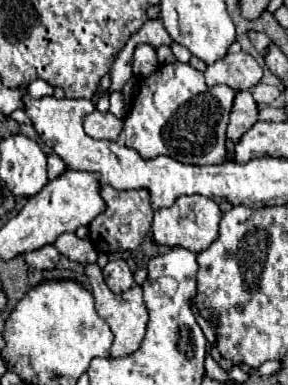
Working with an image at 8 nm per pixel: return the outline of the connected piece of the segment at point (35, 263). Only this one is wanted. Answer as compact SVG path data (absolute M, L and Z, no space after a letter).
M45 246L45 248L39 248L35 252L29 252L29 254L23 254L25 262L37 270L53 270L59 262L59 252L55 250L55 246Z

